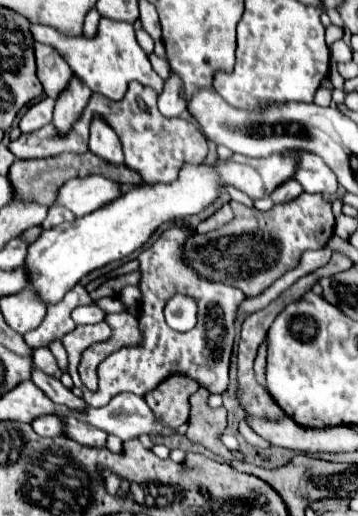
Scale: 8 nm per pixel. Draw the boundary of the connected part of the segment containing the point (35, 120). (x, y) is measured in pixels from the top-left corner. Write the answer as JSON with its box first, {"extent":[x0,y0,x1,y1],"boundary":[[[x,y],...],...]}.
{"extent":[19,97,55,133],"boundary":[[[43,97],[35,105],[31,105],[27,109],[27,113],[19,121],[21,133],[31,133],[31,131],[37,131],[43,125],[51,123],[51,119],[53,119],[53,105],[55,105],[55,101],[51,97]]]}

